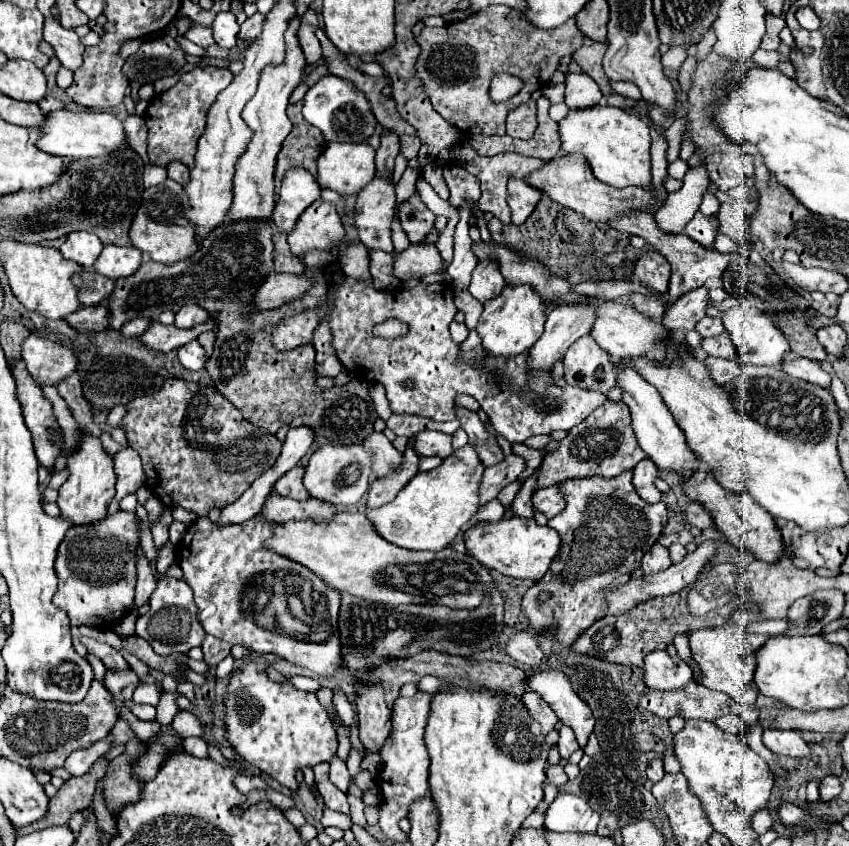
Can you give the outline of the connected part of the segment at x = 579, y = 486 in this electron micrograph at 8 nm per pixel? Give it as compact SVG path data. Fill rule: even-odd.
M633 470L615 478L569 478L559 484L559 490L565 498L565 510L547 526L559 532L561 548L547 574L527 588L521 610L537 634L571 648L591 624L605 616L607 594L629 582L643 554L657 542L667 524L667 506L665 502L643 502L633 486ZM541 590L549 590L551 598L537 604Z

